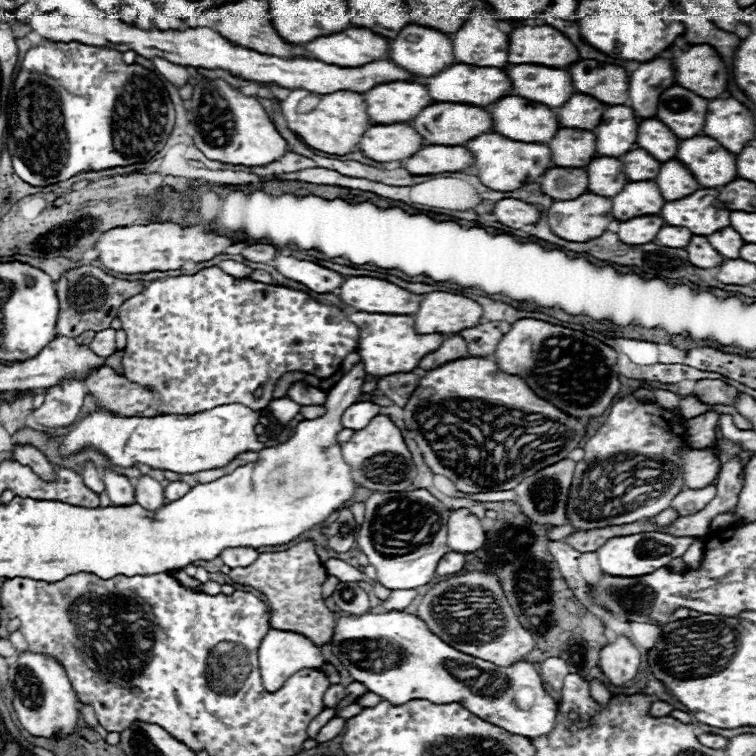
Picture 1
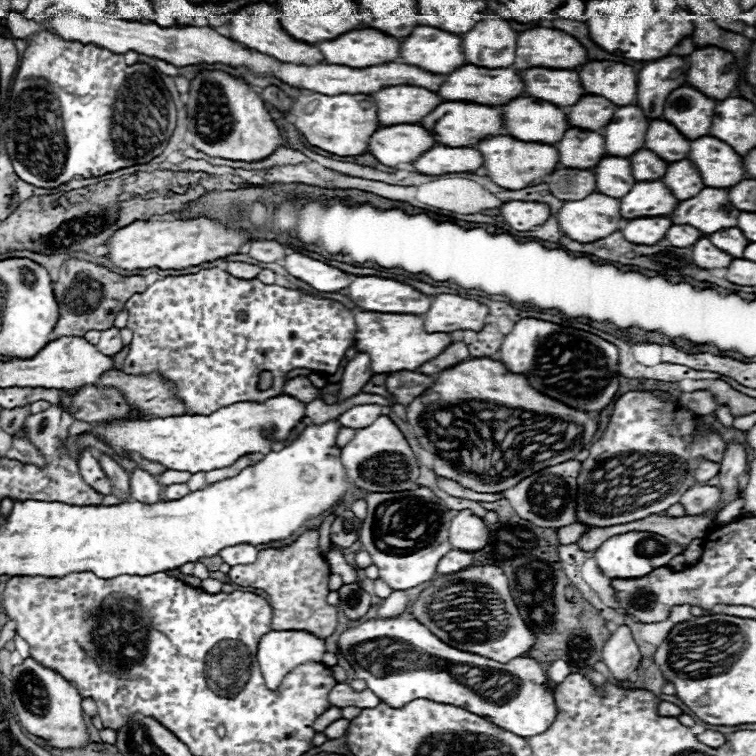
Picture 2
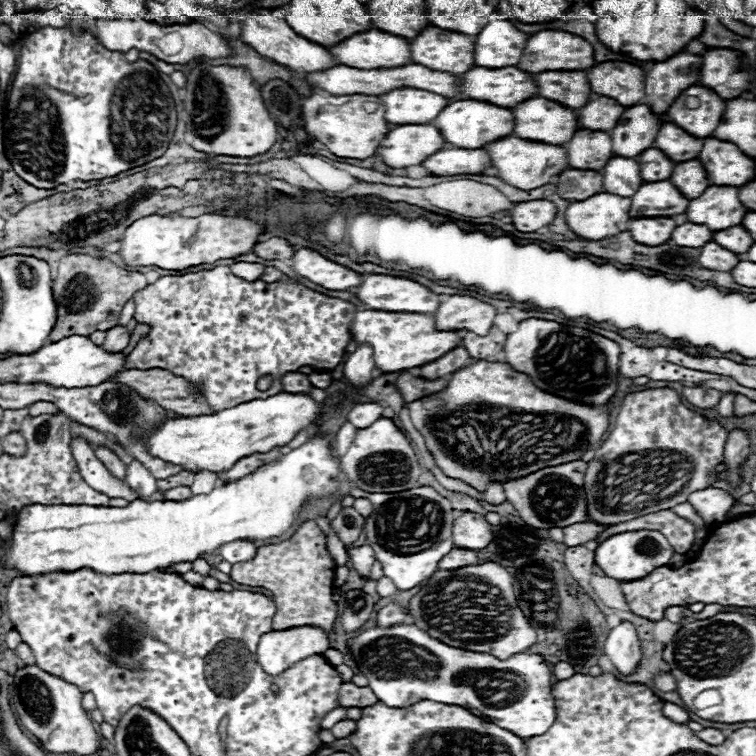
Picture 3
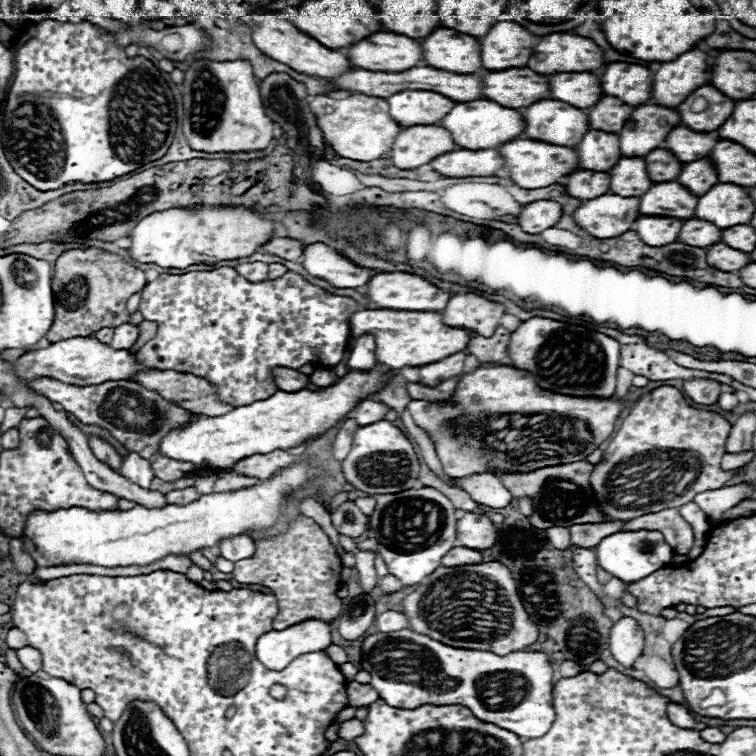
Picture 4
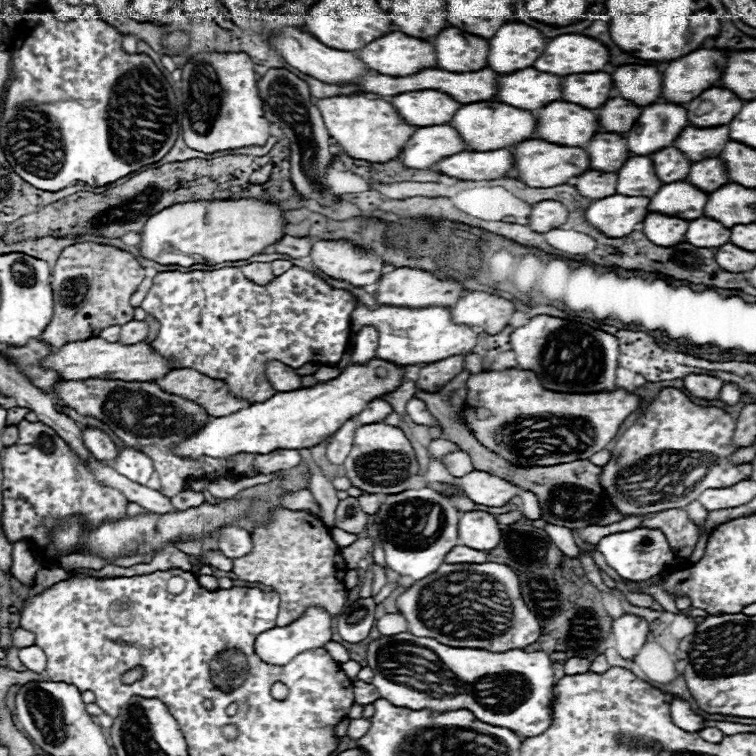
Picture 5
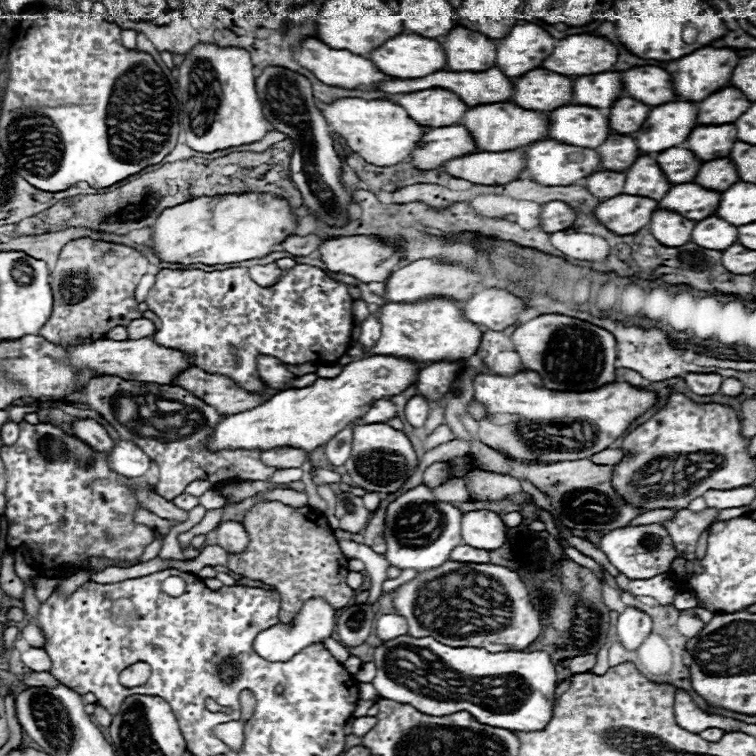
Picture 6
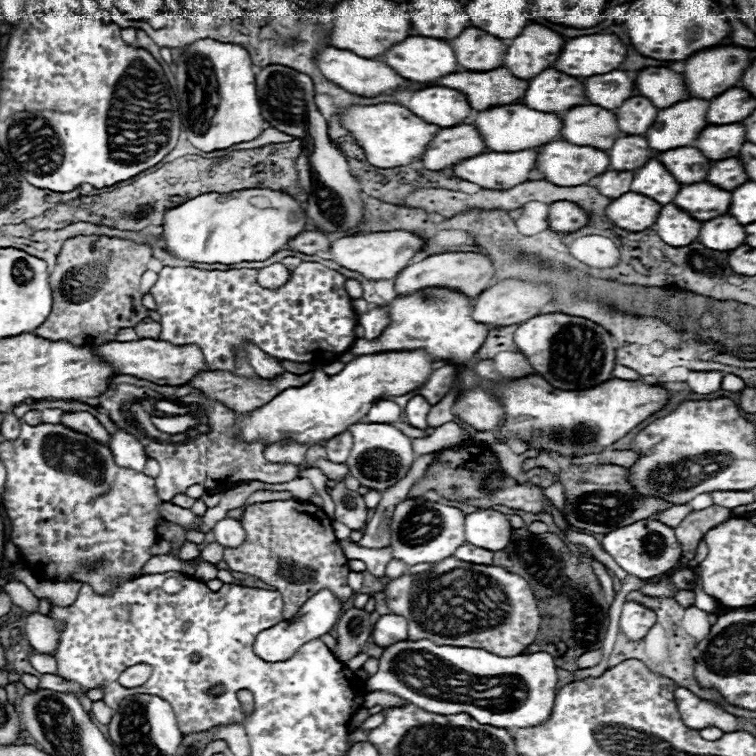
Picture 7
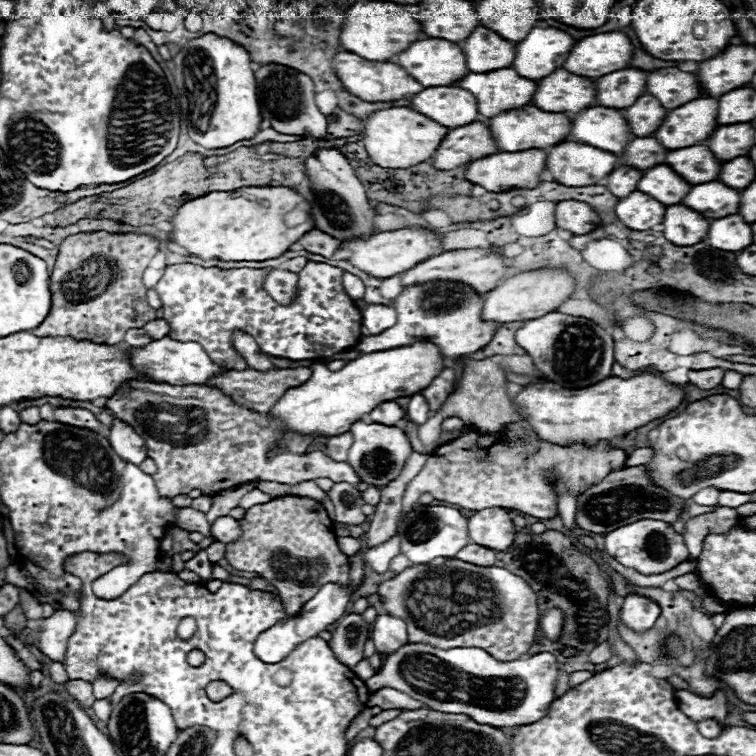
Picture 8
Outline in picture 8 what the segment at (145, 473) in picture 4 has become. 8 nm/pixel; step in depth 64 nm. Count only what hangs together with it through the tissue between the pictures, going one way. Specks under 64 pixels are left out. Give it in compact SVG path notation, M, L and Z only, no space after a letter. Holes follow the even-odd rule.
M114 418L108 440L112 444L112 448L116 450L116 454L126 460L132 462L136 466L140 466L140 462L146 458L146 442L142 440L142 436L138 436L138 432L134 432L134 428L130 428L130 424Z

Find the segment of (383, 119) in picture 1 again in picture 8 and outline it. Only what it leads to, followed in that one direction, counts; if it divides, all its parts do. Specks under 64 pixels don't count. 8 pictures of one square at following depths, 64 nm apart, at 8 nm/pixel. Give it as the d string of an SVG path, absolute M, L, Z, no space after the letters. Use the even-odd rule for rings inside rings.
M458 86L426 88L410 100L410 108L446 128L472 124L478 118L476 98Z

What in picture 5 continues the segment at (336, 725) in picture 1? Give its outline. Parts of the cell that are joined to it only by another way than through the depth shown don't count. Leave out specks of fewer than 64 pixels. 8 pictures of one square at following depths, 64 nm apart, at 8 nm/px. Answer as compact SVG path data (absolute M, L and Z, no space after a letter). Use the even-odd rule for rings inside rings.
M356 718L356 720L350 720L348 736L354 738L354 740L358 740L358 738L362 738L368 730L370 730L370 720L366 720L366 718Z

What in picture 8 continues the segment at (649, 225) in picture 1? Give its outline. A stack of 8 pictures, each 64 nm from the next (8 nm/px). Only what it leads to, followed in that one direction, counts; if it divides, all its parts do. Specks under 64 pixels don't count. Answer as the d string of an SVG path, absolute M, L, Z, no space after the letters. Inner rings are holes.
M674 204L666 208L662 226L664 238L670 240L672 244L694 246L706 238L710 220L702 220L698 212L690 212L690 208L682 208L682 204Z

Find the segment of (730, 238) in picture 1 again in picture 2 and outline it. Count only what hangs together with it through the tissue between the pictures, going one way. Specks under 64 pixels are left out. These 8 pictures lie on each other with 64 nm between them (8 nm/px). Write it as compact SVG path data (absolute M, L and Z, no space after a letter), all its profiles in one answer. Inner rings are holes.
M726 228L726 232L714 232L714 236L708 236L708 238L716 248L720 248L722 252L726 252L734 258L742 258L746 244L750 244L746 240L746 236L742 236L742 232L738 232L738 228Z

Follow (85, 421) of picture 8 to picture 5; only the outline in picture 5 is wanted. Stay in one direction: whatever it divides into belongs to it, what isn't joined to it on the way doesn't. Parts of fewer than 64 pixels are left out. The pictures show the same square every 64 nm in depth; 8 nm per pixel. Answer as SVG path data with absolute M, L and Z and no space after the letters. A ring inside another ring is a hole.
M84 428L82 430L82 440L86 444L86 448L98 458L98 460L106 460L112 462L118 456L118 448L116 444L110 440L110 436L100 430L100 428Z

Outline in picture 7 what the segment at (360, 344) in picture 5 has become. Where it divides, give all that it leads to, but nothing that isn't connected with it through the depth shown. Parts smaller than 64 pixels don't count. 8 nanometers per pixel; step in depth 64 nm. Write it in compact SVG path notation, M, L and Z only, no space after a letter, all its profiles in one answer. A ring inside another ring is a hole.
M374 306L368 312L360 314L360 326L364 328L364 338L372 340L382 334L382 330L390 324L390 314L384 306Z

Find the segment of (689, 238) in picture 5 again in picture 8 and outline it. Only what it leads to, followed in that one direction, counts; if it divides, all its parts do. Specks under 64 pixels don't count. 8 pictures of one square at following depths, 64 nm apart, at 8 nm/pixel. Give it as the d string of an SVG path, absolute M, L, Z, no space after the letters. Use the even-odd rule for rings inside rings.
M726 216L722 220L712 220L706 242L718 250L738 252L752 244L752 224L742 216Z

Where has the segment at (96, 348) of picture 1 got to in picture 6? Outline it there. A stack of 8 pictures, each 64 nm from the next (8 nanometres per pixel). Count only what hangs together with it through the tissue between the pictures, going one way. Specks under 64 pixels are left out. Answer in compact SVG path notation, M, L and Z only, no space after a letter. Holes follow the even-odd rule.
M146 318L130 322L130 326L126 330L130 334L130 340L138 340L142 336L154 336L156 334L156 326L152 324L152 320L146 320Z

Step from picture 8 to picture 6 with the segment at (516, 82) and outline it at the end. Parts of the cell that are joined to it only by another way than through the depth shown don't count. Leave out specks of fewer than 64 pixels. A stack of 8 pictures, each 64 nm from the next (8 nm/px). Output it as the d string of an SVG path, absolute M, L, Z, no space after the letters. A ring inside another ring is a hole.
M490 68L484 72L436 72L436 74L428 74L424 78L418 80L390 80L390 82L382 82L378 84L378 90L388 92L388 94L406 94L406 92L418 92L422 88L446 88L454 94L458 94L462 98L464 104L474 106L474 104L494 104L494 100L510 100L514 94L514 84L512 80L498 68Z

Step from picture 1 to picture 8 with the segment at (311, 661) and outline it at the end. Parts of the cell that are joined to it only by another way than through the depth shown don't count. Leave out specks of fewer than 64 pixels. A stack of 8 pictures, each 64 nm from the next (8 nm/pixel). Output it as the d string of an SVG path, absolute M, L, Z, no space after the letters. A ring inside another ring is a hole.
M330 582L330 584L324 584L324 586L318 590L318 594L316 594L314 598L310 598L308 604L302 606L302 610L300 610L298 614L286 616L286 618L282 618L282 620L278 620L278 624L274 624L274 626L268 628L266 632L262 632L262 634L256 638L256 642L254 642L254 654L256 654L262 662L266 662L266 664L274 664L274 662L284 660L284 658L294 650L296 644L304 642L304 640L308 640L308 638L312 638L312 636L318 636L318 632L322 632L322 630L326 630L330 624L338 622L338 620L344 616L346 604L348 604L348 600L352 598L352 594L356 592L356 588L358 588L358 586L354 586L352 582L350 582L346 588L342 588L342 586L338 586L338 584L332 584L332 582Z

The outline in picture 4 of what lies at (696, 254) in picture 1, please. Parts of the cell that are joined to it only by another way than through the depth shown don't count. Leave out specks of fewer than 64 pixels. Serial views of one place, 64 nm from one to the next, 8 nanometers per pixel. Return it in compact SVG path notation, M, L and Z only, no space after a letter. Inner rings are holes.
M714 244L708 248L708 256L706 256L708 264L722 270L722 272L736 272L740 268L744 268L746 264L754 262L750 260L750 256L746 252L738 252L726 244Z

